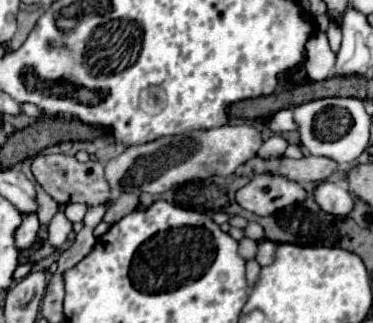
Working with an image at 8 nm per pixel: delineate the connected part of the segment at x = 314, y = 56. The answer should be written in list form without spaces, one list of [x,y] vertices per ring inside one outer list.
[[[313,32],[305,44],[305,68],[311,80],[325,80],[333,74],[335,54],[329,48],[327,36],[323,32]]]

